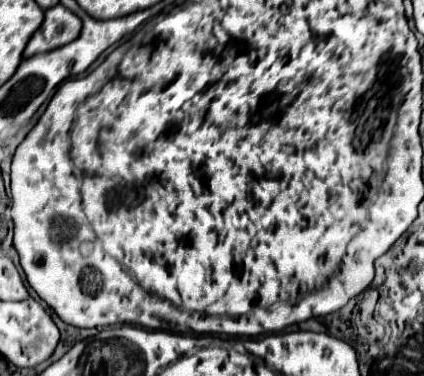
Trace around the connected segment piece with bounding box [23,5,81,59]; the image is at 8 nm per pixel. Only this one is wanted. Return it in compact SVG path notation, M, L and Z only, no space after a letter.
M55 5L45 11L45 21L27 43L23 57L29 59L33 55L53 51L57 47L75 41L79 35L81 35L81 19L63 5Z

